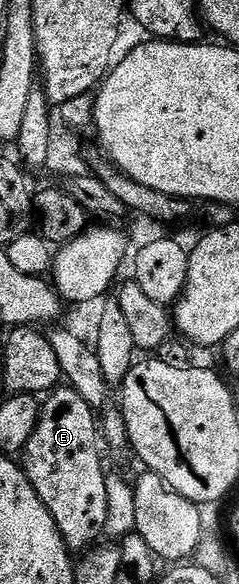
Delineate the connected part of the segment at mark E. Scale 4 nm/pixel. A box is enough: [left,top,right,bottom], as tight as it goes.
[21,384,109,552]

